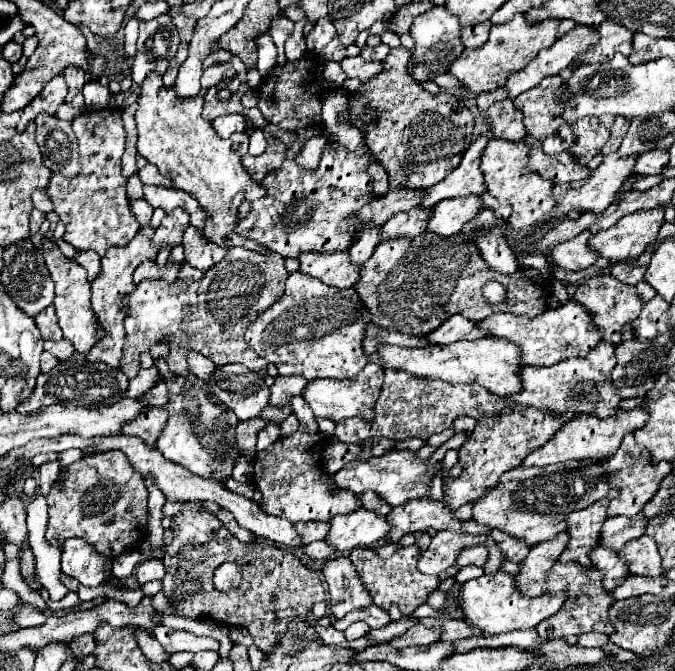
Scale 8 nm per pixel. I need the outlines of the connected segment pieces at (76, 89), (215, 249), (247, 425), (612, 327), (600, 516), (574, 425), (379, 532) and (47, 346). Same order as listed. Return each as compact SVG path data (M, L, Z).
M74 66L68 67L63 72L63 76L68 88L67 96L76 96L81 93L84 84L88 82L88 78L86 78L86 74L82 72L82 69Z
M192 226L184 232L182 246L184 246L186 262L190 266L202 270L202 272L206 272L214 264L218 264L226 256L226 252L228 252L228 248L222 248L222 246L210 242L210 240L206 240L200 234L200 230L198 228L192 228Z
M254 418L238 424L238 446L244 458L252 460L256 456L256 436L268 422L264 418Z
M596 274L590 280L586 280L584 284L580 284L576 288L576 292L572 294L572 300L586 306L594 314L594 322L600 328L602 338L612 340L614 344L620 344L620 340L622 340L622 326L634 322L640 316L640 310L644 306L644 302L640 300L640 296L636 292L636 286L620 284L610 274Z
M610 490L610 494L606 498L602 498L600 502L572 512L566 520L568 520L568 534L570 534L570 544L568 548L562 552L560 562L580 562L590 566L590 556L588 552L592 552L592 548L596 548L600 544L600 528L604 524L604 520L608 518L608 504L612 498L616 498L618 492Z
M634 408L634 410L618 410L610 418L596 418L596 416L578 416L566 426L562 426L548 444L532 452L522 466L548 466L556 462L566 462L566 460L584 460L584 458L608 458L614 456L614 452L620 448L622 440L626 434L636 432L640 426L648 422L648 412L644 408Z
M358 508L346 516L334 516L330 520L330 534L326 538L328 544L334 544L338 552L354 550L356 546L372 546L384 540L390 532L390 524L384 516L376 516L366 508Z
M60 340L60 342L44 342L44 350L50 352L52 356L56 356L58 360L66 360L74 354L74 348L68 340Z

